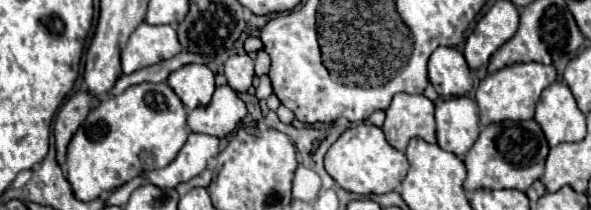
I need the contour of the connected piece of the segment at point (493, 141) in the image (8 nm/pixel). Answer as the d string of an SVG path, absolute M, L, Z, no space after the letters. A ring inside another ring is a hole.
M505 120L499 124L489 124L481 130L473 148L465 154L463 162L467 166L465 190L499 190L515 188L525 192L541 174L547 160L547 140L541 126L535 120Z

